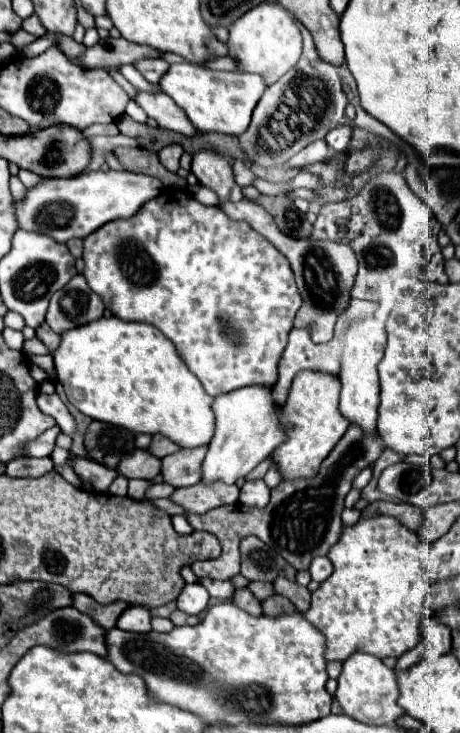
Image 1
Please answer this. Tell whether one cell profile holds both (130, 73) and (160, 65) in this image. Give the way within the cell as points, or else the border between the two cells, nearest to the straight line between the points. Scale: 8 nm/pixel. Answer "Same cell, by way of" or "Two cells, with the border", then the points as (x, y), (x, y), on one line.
Two cells, with the border (133, 64), (140, 71), (140, 74), (142, 74), (142, 76), (144, 76), (144, 78), (148, 82), (151, 82), (152, 84), (158, 83)

